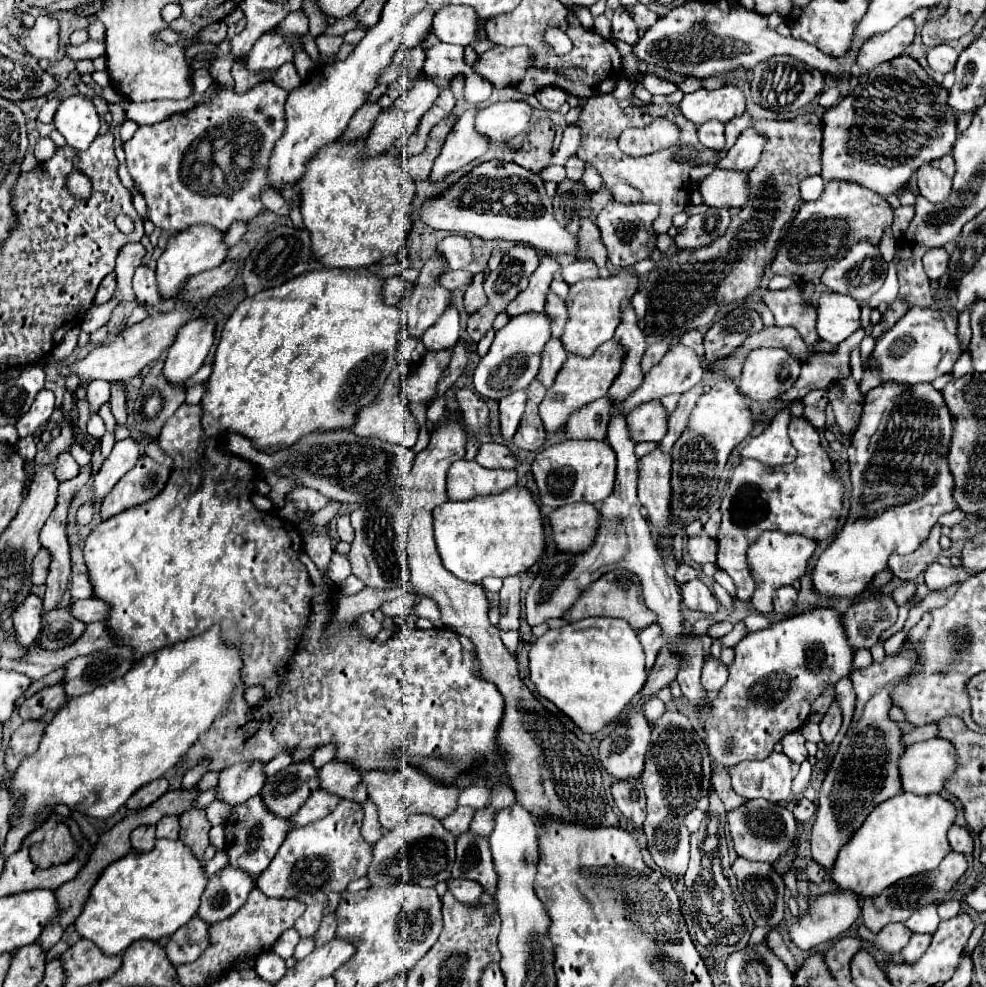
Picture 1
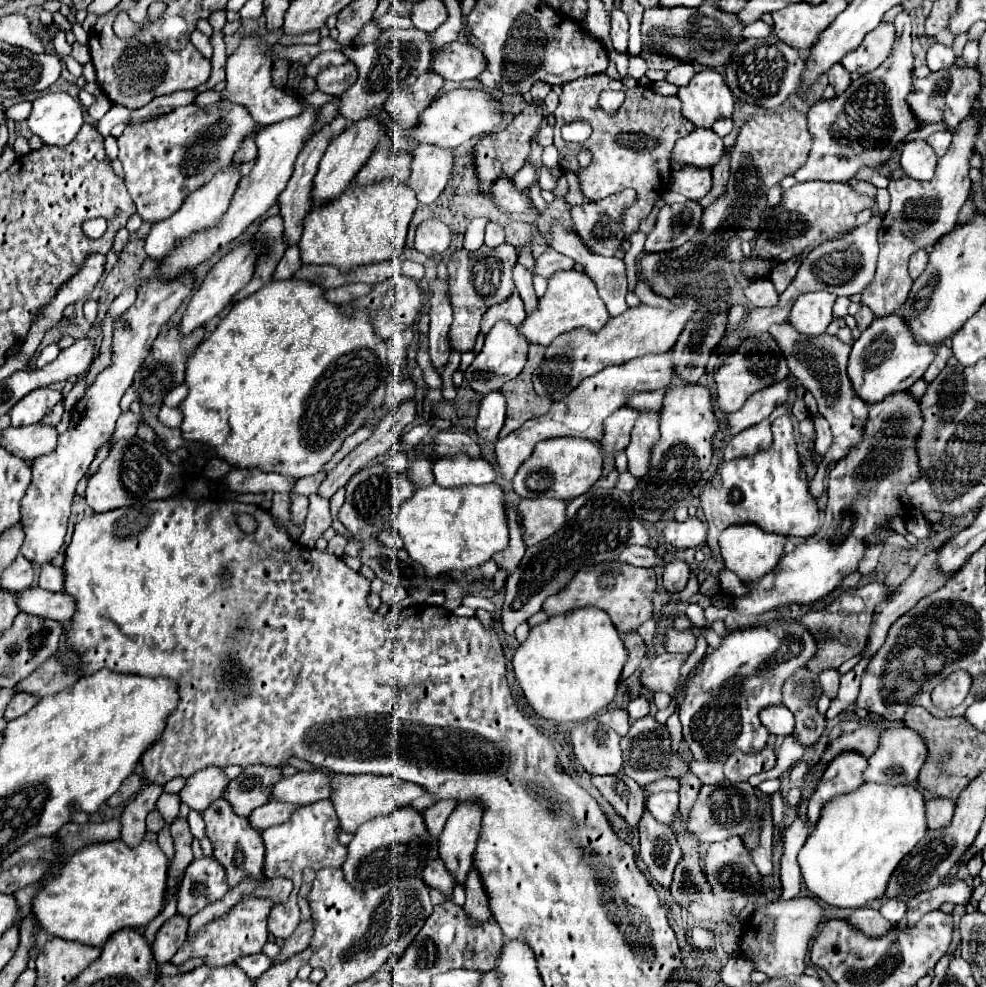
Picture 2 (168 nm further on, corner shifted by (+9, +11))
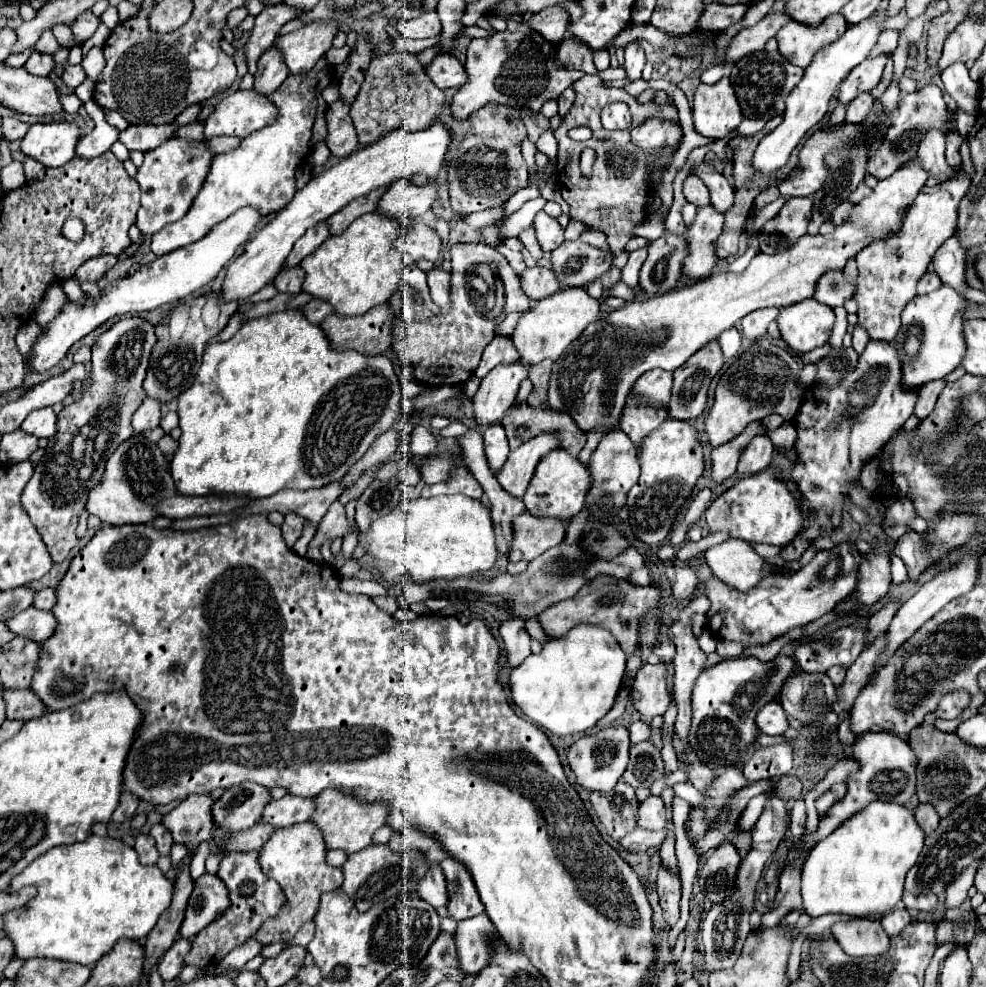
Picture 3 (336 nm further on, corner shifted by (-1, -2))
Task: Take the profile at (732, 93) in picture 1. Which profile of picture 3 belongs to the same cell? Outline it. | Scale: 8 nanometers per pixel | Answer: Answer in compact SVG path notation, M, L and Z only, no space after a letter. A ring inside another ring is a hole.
M727 77L715 85L701 83L693 99L693 121L697 133L709 139L725 139L739 123L743 115Z

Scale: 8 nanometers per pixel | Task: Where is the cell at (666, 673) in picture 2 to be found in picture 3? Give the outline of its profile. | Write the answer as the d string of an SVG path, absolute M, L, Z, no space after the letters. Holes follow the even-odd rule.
M643 665L633 681L633 703L635 709L651 719L655 715L665 715L671 705L671 693L667 687L667 667L665 665Z

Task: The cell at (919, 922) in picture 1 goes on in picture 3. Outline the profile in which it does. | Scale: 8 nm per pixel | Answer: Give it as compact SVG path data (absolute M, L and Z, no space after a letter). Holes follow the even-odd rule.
M895 909L895 911L887 913L887 915L881 919L883 929L885 929L891 937L895 937L897 933L901 933L909 923L911 923L911 915L909 915L907 909Z

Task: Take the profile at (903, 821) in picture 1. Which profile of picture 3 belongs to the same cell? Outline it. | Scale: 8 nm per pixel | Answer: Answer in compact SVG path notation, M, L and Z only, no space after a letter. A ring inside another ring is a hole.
M891 801L869 803L809 853L801 881L805 913L811 917L825 913L863 917L893 911L903 897L905 875L915 865L923 845L925 831L917 823L913 809Z

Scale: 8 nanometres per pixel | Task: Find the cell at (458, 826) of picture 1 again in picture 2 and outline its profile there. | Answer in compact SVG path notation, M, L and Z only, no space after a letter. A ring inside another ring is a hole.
M439 800L439 802L435 802L433 806L429 806L429 808L425 808L421 812L427 830L433 832L435 838L441 834L443 826L445 826L445 822L447 822L447 818L449 818L449 814L453 810L455 810L455 802L453 800Z

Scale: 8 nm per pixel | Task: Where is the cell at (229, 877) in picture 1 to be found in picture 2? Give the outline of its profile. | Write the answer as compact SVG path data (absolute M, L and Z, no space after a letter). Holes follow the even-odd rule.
M215 858L193 860L185 870L179 888L177 912L183 914L185 918L191 918L205 906L223 898L227 890L229 886L225 870Z

